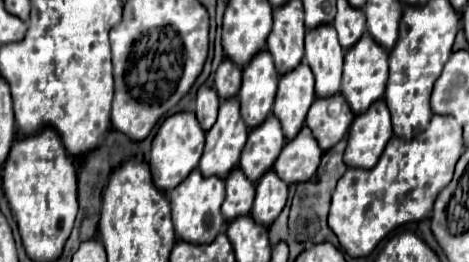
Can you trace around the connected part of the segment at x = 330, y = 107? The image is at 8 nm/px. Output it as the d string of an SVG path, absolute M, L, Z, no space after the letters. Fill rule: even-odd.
M337 93L331 97L317 97L313 101L307 113L307 127L315 133L319 147L327 151L345 137L353 119L355 115L351 113L351 107L343 95Z

